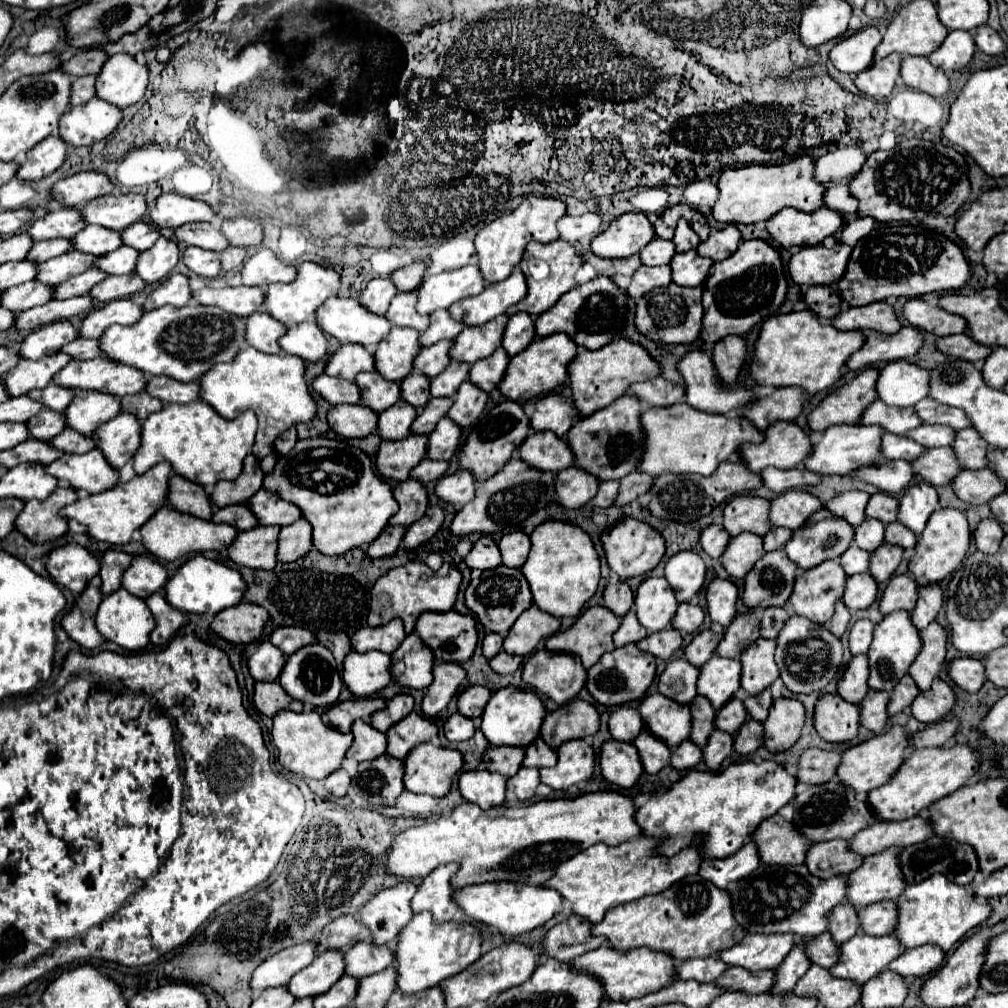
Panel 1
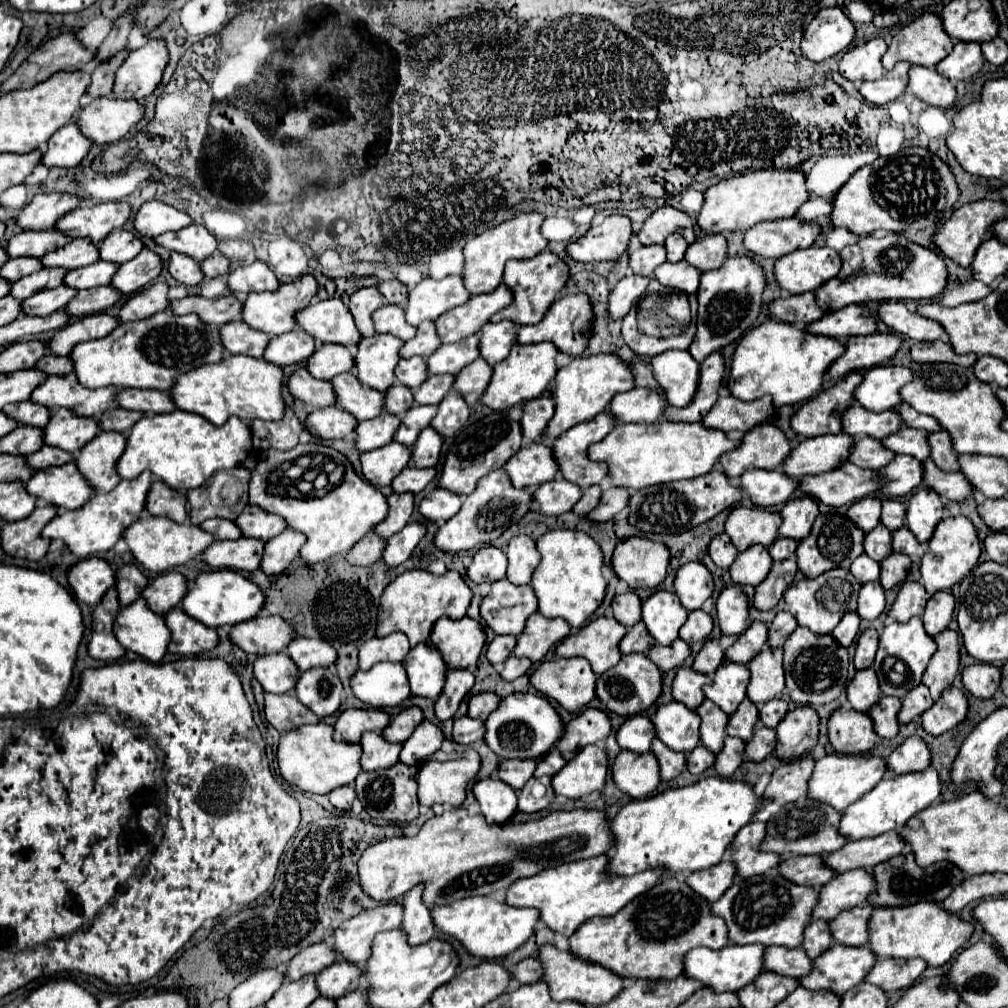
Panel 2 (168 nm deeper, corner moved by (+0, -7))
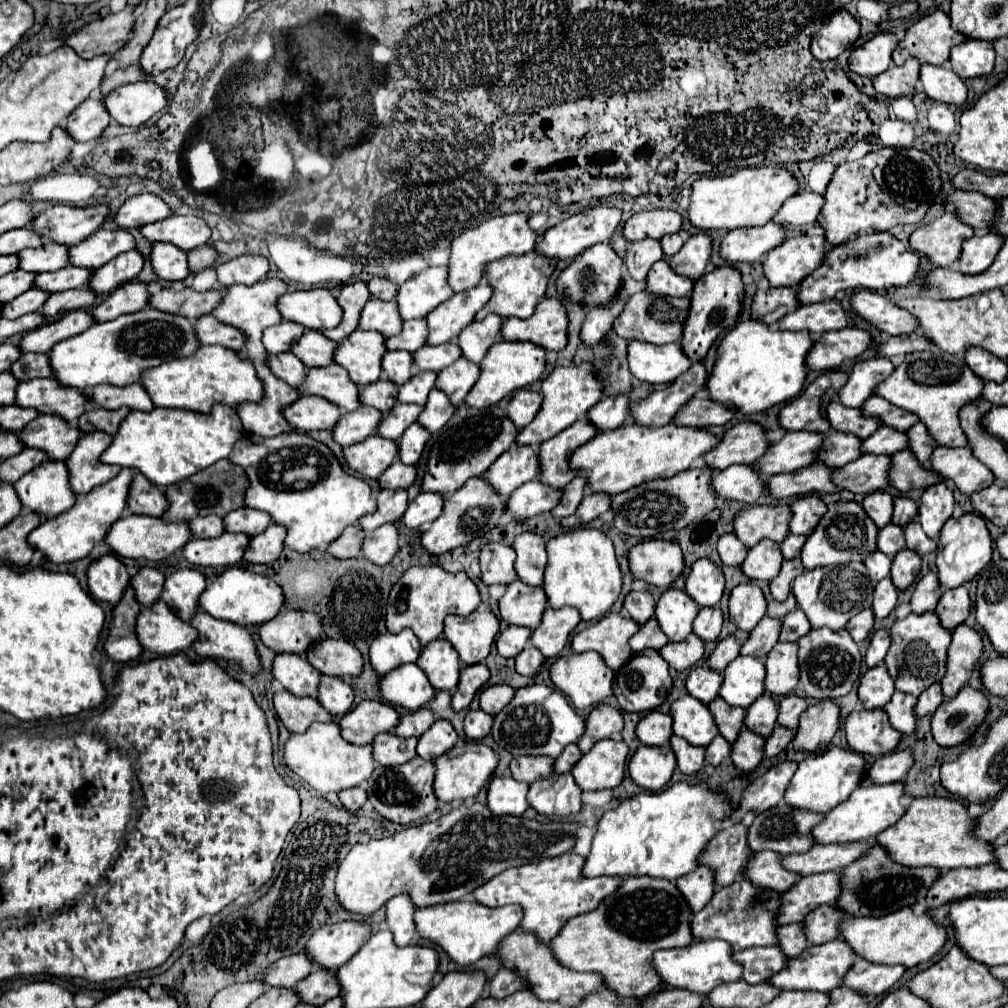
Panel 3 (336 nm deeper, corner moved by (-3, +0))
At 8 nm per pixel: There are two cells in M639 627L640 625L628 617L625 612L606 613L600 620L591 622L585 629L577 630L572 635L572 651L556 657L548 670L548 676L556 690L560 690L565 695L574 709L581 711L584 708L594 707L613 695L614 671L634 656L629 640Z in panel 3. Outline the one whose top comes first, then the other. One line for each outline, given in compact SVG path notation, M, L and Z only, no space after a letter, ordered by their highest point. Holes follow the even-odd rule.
M625 612L606 613L600 620L591 622L585 629L577 630L572 635L572 652L595 651L603 658L606 666L615 671L634 656L629 640L639 627Z
M571 651L567 654L560 654L552 663L548 674L556 690L560 690L576 710L581 711L584 708L594 707L613 695L614 671L606 666L603 658L595 651L582 653Z

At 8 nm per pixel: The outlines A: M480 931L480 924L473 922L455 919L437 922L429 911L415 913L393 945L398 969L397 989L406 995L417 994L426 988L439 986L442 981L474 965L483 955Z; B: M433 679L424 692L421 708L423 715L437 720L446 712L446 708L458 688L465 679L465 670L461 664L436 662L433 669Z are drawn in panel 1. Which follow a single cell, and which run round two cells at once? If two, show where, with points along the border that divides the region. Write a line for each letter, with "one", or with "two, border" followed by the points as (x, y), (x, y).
A: one
B: one

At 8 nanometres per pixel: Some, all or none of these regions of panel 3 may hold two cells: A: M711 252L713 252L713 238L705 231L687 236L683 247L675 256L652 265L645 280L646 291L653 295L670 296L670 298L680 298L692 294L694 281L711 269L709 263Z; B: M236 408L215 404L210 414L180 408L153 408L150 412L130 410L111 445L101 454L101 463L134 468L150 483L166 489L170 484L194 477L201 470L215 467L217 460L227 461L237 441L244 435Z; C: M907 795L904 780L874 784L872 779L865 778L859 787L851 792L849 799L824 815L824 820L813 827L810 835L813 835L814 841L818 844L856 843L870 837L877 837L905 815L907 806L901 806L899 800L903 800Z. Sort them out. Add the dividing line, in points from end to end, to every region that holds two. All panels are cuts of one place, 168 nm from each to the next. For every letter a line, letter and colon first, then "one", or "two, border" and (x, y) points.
A: two, border (668, 259), (667, 261), (674, 271), (688, 275), (694, 280)
B: one
C: one

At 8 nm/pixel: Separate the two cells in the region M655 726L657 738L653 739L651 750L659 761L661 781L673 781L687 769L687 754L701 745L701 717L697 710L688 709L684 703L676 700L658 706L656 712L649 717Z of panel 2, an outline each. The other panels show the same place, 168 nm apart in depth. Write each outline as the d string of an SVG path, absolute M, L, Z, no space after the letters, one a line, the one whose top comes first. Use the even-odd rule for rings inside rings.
M673 700L670 703L660 704L649 719L655 726L657 739L660 739L660 742L670 747L670 750L682 752L682 754L690 754L691 751L701 745L699 733L701 717L698 716L697 710L688 709L684 703Z
M653 739L651 750L659 761L661 781L673 781L687 769L687 754L670 750L660 739Z

